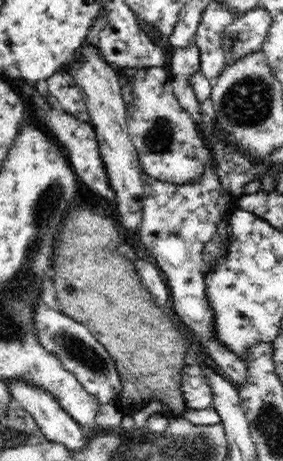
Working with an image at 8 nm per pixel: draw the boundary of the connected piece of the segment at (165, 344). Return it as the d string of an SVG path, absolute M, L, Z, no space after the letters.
M88 203L84 207L75 204L70 208L68 215L64 217L63 223L60 225L60 235L58 235L58 241L56 241L56 251L54 251L53 258L51 259L51 276L53 279L53 285L56 291L56 297L58 298L58 303L60 305L60 311L66 314L72 319L76 319L78 323L84 323L90 331L96 341L100 341L110 357L114 359L114 365L116 365L116 371L120 375L120 383L122 383L122 391L119 393L119 398L116 404L117 408L125 415L134 414L139 408L144 406L146 403L151 401L163 401L167 405L165 410L159 411L158 413L170 418L170 415L180 415L186 408L186 404L182 399L182 369L186 365L184 362L184 357L188 353L188 345L186 345L186 339L182 337L182 333L178 330L178 327L174 327L173 321L166 315L162 317L162 311L158 307L157 302L151 296L151 293L144 287L143 282L140 280L139 273L136 272L135 264L131 262L131 254L126 247L126 239L124 238L124 233L118 225L117 219L112 219L105 215L104 209L92 206Z

